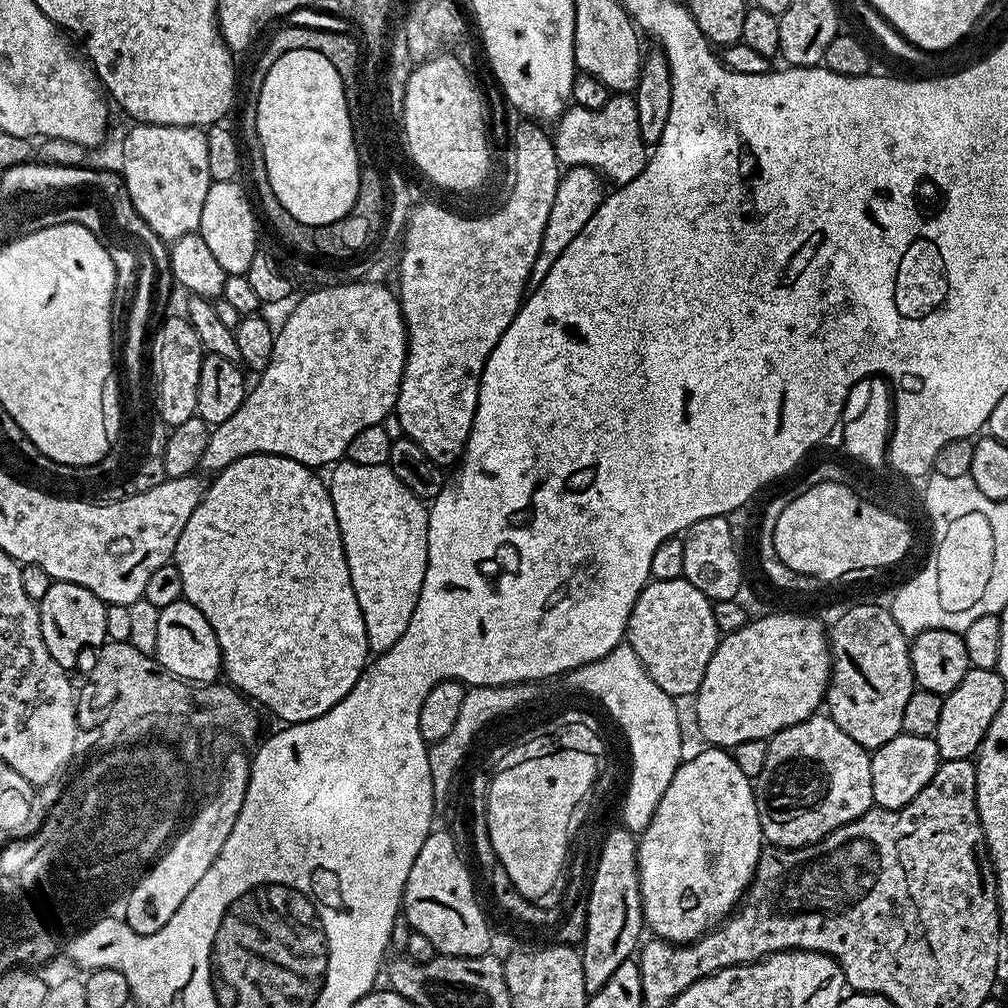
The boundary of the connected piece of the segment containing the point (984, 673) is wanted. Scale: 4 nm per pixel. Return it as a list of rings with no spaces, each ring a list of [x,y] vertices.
[[[969,667],[966,678],[943,697],[941,717],[934,735],[941,761],[966,760],[977,755],[986,730],[990,730],[990,722],[994,722],[994,714],[998,714],[1006,699],[1004,688],[1006,682],[999,672],[991,668]]]

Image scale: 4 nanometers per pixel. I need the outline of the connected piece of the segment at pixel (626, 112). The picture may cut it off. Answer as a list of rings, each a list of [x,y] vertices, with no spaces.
[[[609,95],[606,106],[598,110],[569,107],[564,115],[559,117],[558,124],[565,129],[560,128],[554,132],[557,141],[566,139],[568,132],[574,131],[575,128],[577,134],[580,135],[580,141],[576,144],[576,152],[568,156],[569,165],[595,168],[607,179],[609,176],[610,179],[616,180],[617,185],[630,182],[648,165],[650,152],[638,130],[638,110],[635,99],[631,95]]]

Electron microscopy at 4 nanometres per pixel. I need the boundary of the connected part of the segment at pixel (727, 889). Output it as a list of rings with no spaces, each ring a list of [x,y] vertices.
[[[708,746],[704,753],[696,758],[681,763],[676,769],[670,786],[666,786],[666,794],[658,802],[654,814],[650,818],[650,826],[638,836],[638,871],[640,874],[640,904],[644,907],[644,923],[653,928],[659,939],[669,941],[677,946],[685,942],[695,942],[701,936],[723,925],[734,909],[743,901],[747,891],[752,887],[752,880],[756,876],[756,867],[760,861],[762,851],[762,833],[760,830],[760,815],[756,809],[756,793],[753,781],[742,770],[738,770],[738,762],[725,749]]]

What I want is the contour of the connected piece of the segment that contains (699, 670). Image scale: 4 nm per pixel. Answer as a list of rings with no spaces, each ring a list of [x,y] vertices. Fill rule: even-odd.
[[[679,578],[672,581],[653,579],[638,594],[638,602],[634,602],[634,610],[630,610],[626,643],[638,654],[642,666],[666,690],[666,694],[676,696],[692,694],[702,686],[702,678],[706,678],[706,666],[710,666],[710,658],[714,658],[714,650],[720,645],[722,633],[714,622],[713,601],[708,599],[698,586],[689,580]]]

